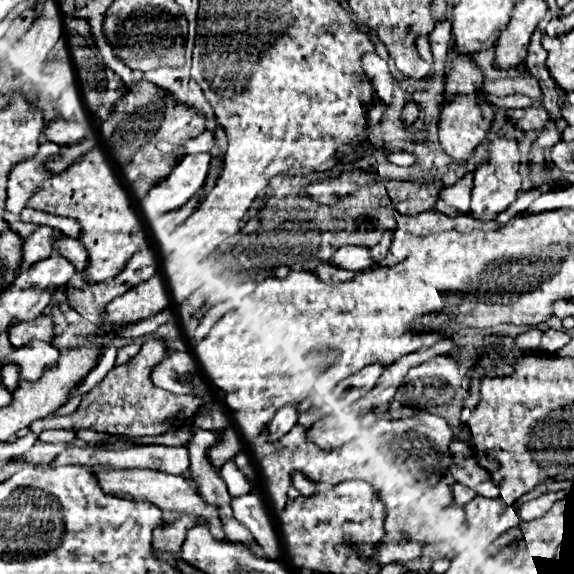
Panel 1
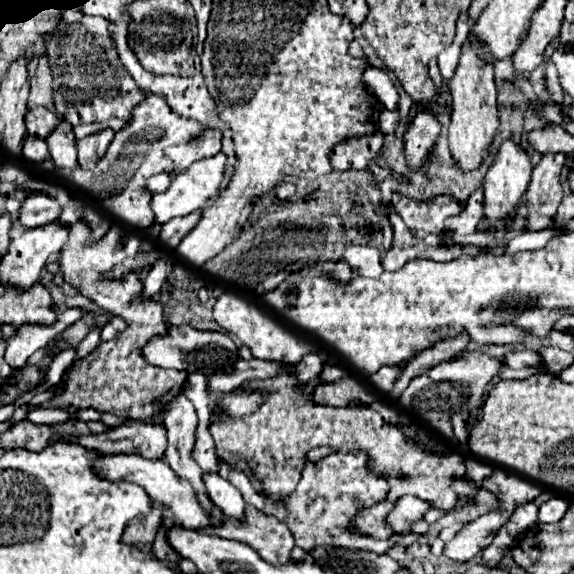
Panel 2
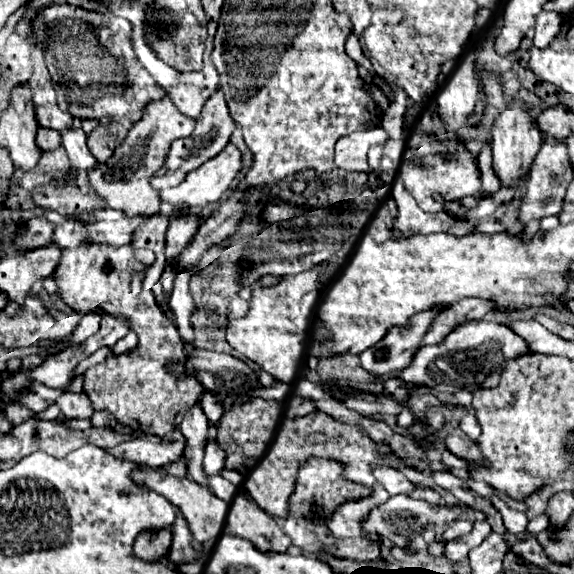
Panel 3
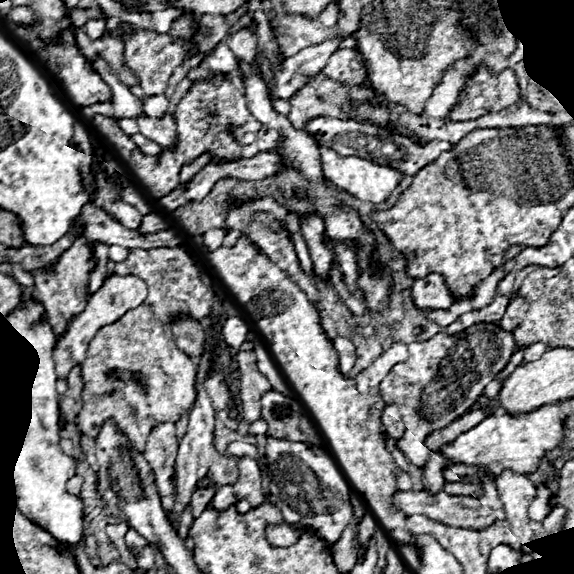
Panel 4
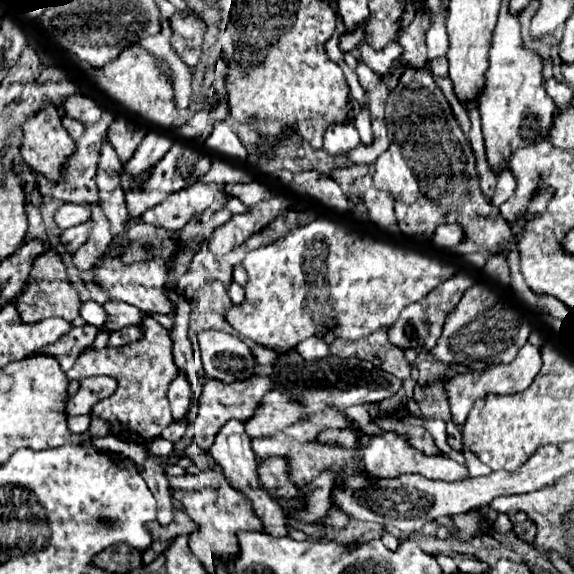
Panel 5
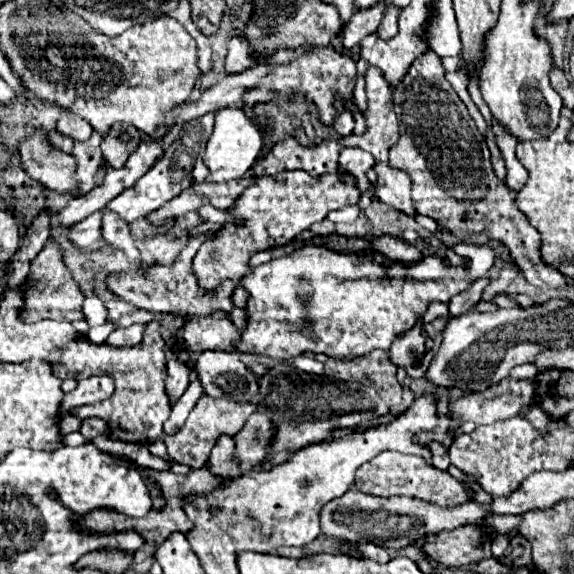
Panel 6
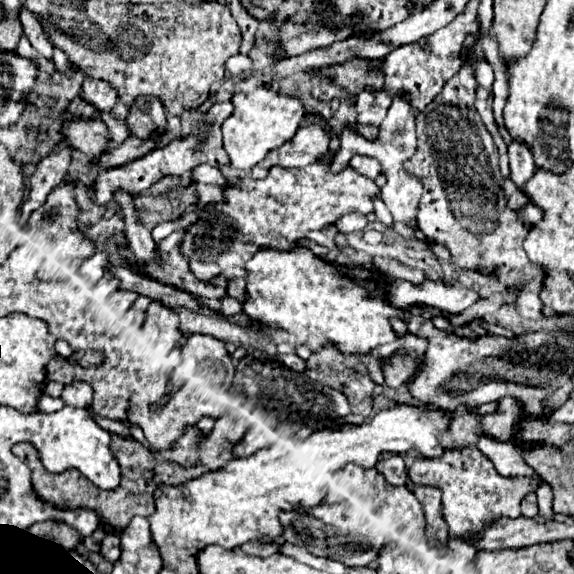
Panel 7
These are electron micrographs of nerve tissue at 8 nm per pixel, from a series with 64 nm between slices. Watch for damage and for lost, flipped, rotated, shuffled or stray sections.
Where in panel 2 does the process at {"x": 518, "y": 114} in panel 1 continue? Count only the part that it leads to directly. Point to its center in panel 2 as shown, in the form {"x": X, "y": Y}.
{"x": 551, "y": 140}

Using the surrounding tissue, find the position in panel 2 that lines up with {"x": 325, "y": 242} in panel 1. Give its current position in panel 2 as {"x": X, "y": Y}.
{"x": 330, "y": 249}

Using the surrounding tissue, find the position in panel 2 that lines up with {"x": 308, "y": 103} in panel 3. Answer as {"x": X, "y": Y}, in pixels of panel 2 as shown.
{"x": 303, "y": 104}

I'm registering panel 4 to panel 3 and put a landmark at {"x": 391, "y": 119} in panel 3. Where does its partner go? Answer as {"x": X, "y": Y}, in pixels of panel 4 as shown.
{"x": 469, "y": 319}

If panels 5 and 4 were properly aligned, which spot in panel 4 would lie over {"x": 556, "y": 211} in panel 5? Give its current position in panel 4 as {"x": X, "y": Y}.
{"x": 465, "y": 535}

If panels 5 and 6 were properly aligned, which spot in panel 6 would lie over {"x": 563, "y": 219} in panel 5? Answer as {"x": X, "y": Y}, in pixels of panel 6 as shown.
{"x": 573, "y": 211}

